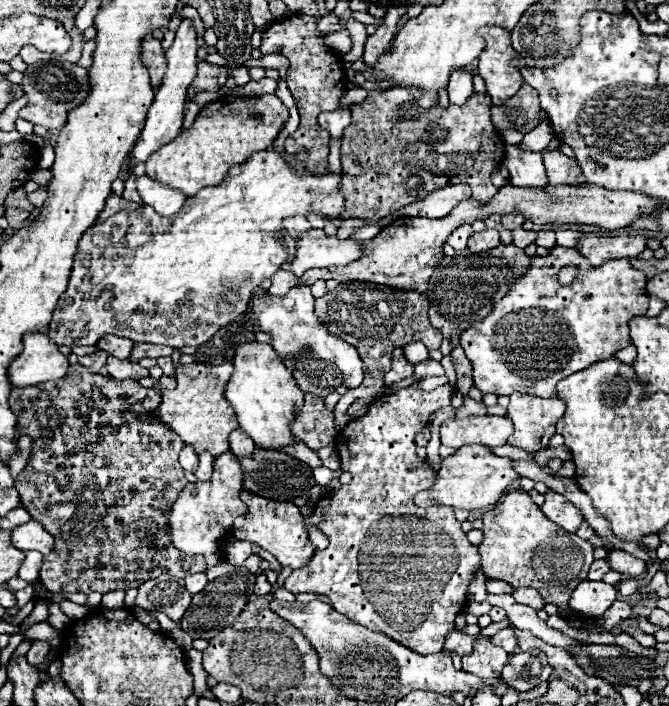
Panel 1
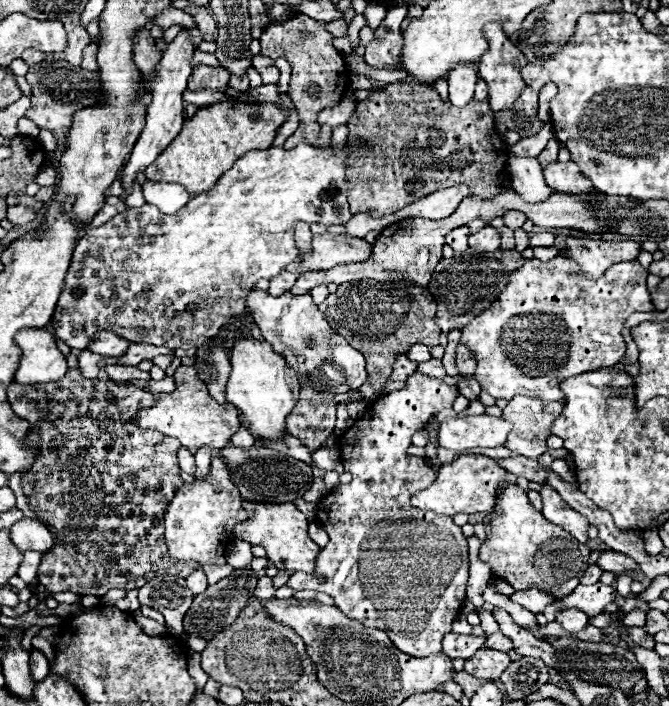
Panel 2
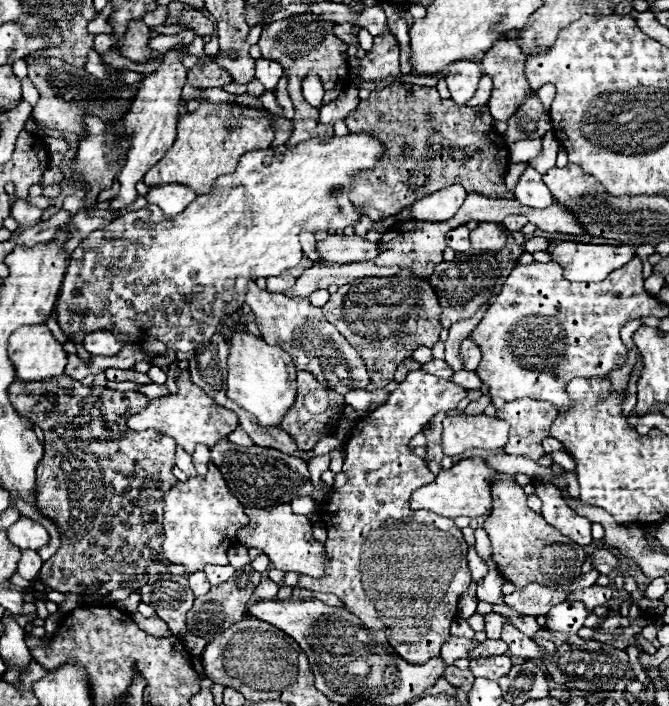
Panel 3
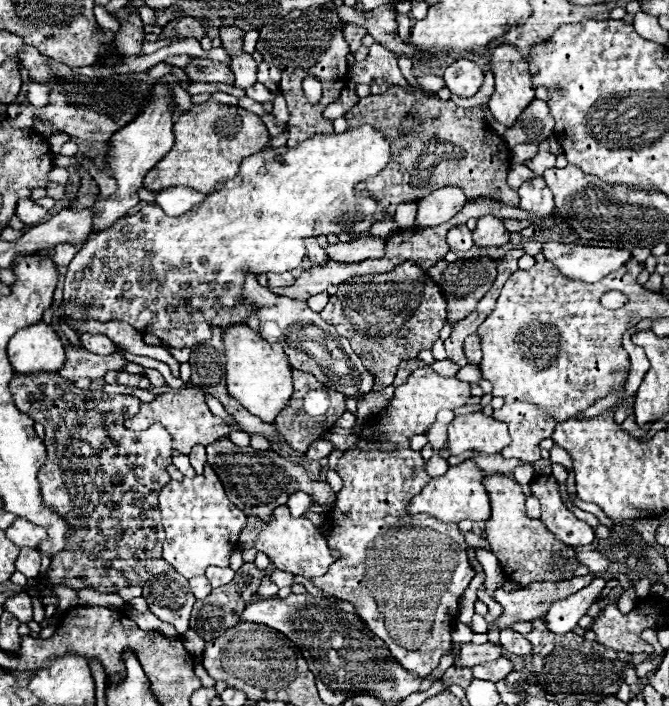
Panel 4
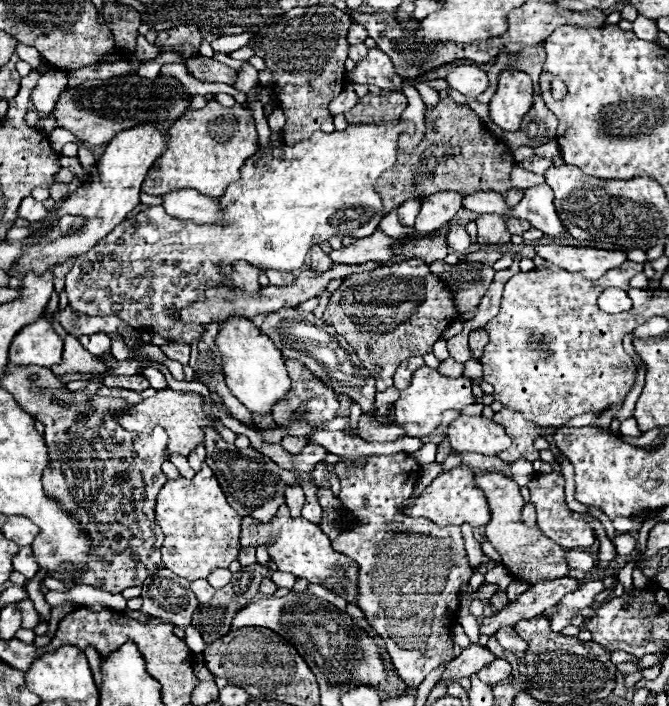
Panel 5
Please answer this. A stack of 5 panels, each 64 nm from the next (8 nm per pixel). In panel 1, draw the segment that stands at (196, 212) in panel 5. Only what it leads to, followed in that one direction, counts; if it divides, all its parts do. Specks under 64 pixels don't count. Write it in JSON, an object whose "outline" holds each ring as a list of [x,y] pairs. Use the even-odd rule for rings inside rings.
{"outline":[[[148,176],[136,178],[136,186],[138,186],[138,192],[140,192],[144,204],[152,206],[154,210],[158,210],[160,216],[172,216],[172,214],[176,214],[184,206],[184,202],[188,198],[178,188],[154,182]]]}

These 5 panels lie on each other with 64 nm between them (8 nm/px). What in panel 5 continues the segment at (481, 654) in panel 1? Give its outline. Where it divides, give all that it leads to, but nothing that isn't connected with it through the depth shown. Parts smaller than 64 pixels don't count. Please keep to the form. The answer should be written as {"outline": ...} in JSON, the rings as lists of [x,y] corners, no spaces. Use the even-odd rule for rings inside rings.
{"outline":[[[498,658],[498,660],[492,660],[490,664],[486,664],[486,666],[478,672],[478,678],[480,678],[484,684],[494,686],[494,684],[500,684],[500,682],[508,680],[508,678],[510,678],[510,672],[512,672],[512,666],[510,666],[506,660]]]}

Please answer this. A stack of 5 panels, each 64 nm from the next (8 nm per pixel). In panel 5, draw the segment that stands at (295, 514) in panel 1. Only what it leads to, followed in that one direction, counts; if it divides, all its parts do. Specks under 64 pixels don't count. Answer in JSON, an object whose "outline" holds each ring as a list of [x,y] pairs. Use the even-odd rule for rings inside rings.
{"outline":[[[284,504],[276,518],[268,524],[260,524],[256,522],[256,519],[245,516],[241,522],[240,532],[240,545],[243,546],[260,546],[272,538],[278,538],[272,546],[268,546],[268,552],[270,552],[270,558],[276,562],[278,570],[280,572],[290,572],[294,574],[296,578],[308,578],[310,584],[320,584],[330,576],[334,574],[334,570],[338,566],[342,566],[342,572],[344,572],[344,580],[338,584],[338,588],[332,588],[330,592],[342,596],[346,600],[346,604],[356,604],[356,594],[358,594],[358,588],[356,588],[356,582],[358,582],[358,564],[354,564],[352,560],[348,560],[344,554],[332,550],[332,544],[330,544],[330,538],[320,530],[320,526],[308,522],[306,518],[298,516],[298,518],[292,518],[290,516],[290,508]]]}

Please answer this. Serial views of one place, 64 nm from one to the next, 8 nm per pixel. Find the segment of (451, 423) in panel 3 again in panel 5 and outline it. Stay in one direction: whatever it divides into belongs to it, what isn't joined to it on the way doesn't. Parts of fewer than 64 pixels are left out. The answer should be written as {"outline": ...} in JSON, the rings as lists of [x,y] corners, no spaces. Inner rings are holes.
{"outline":[[[458,416],[448,426],[450,446],[456,452],[476,452],[496,456],[510,448],[504,428],[482,416]]]}

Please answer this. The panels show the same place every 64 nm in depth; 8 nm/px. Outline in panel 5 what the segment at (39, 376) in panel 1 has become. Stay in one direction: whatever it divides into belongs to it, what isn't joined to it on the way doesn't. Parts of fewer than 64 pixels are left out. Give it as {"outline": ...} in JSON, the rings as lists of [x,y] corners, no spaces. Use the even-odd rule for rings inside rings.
{"outline":[[[38,318],[24,326],[12,340],[10,362],[12,364],[36,364],[52,366],[62,360],[62,338],[52,328],[52,322]]]}

